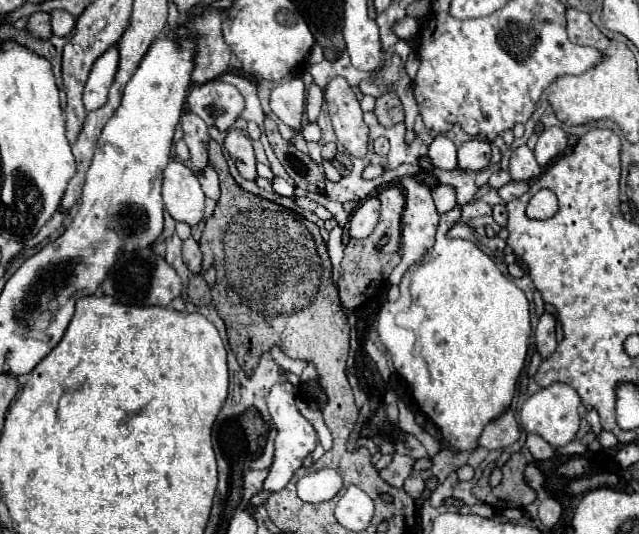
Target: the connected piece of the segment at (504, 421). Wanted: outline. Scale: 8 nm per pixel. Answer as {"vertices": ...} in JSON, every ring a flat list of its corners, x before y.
{"vertices":[[505,411,501,417,497,417,495,421,491,421,481,437,479,437,479,445,487,447,487,449,503,449,511,443,515,443,519,439,519,425,515,421,513,411]]}

